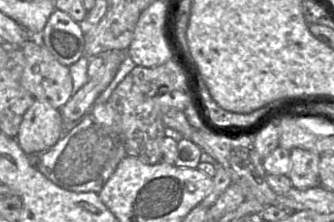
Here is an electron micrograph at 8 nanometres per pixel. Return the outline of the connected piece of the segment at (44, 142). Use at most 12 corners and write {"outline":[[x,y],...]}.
{"outline":[[35,100],[16,141],[41,154],[62,135],[60,110]]}

